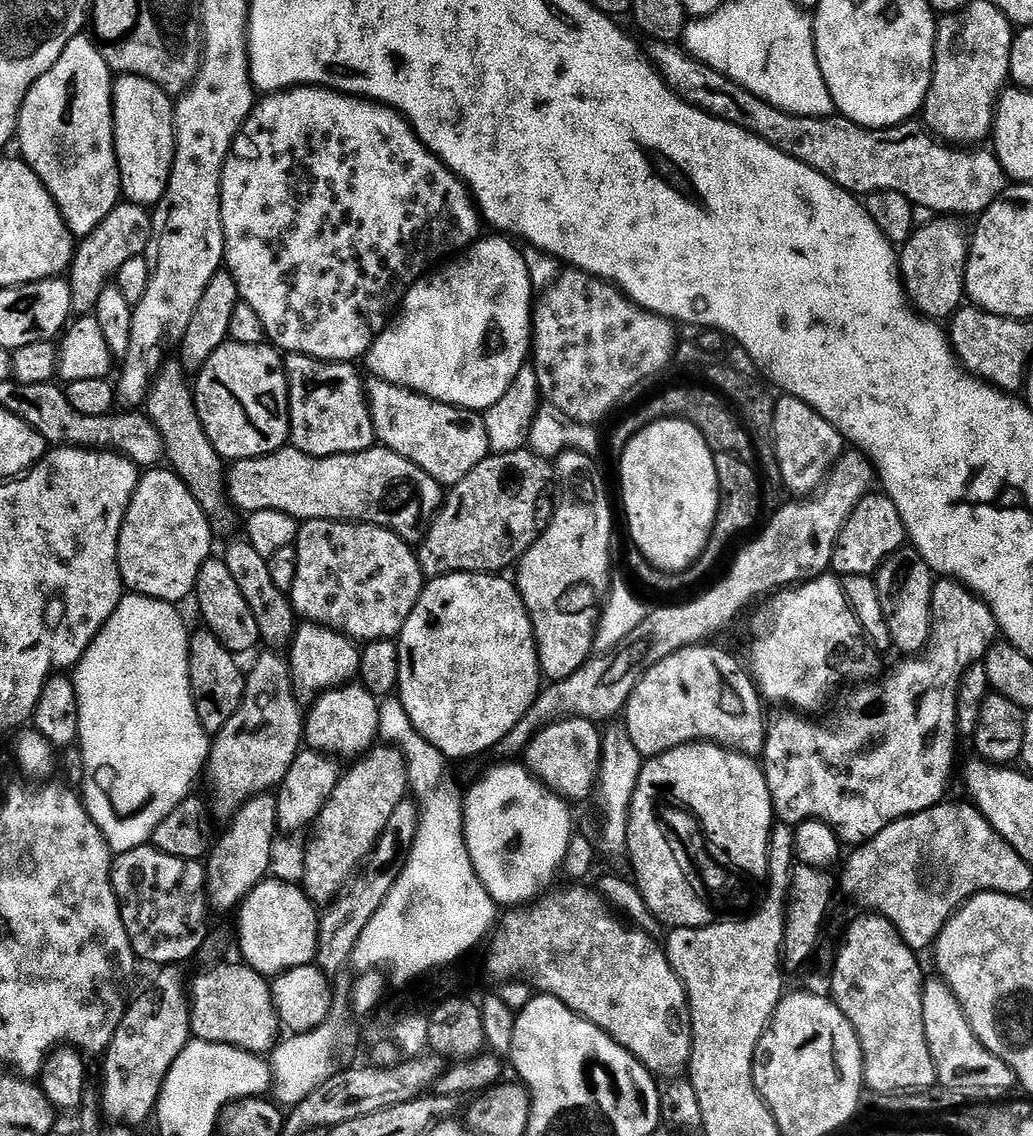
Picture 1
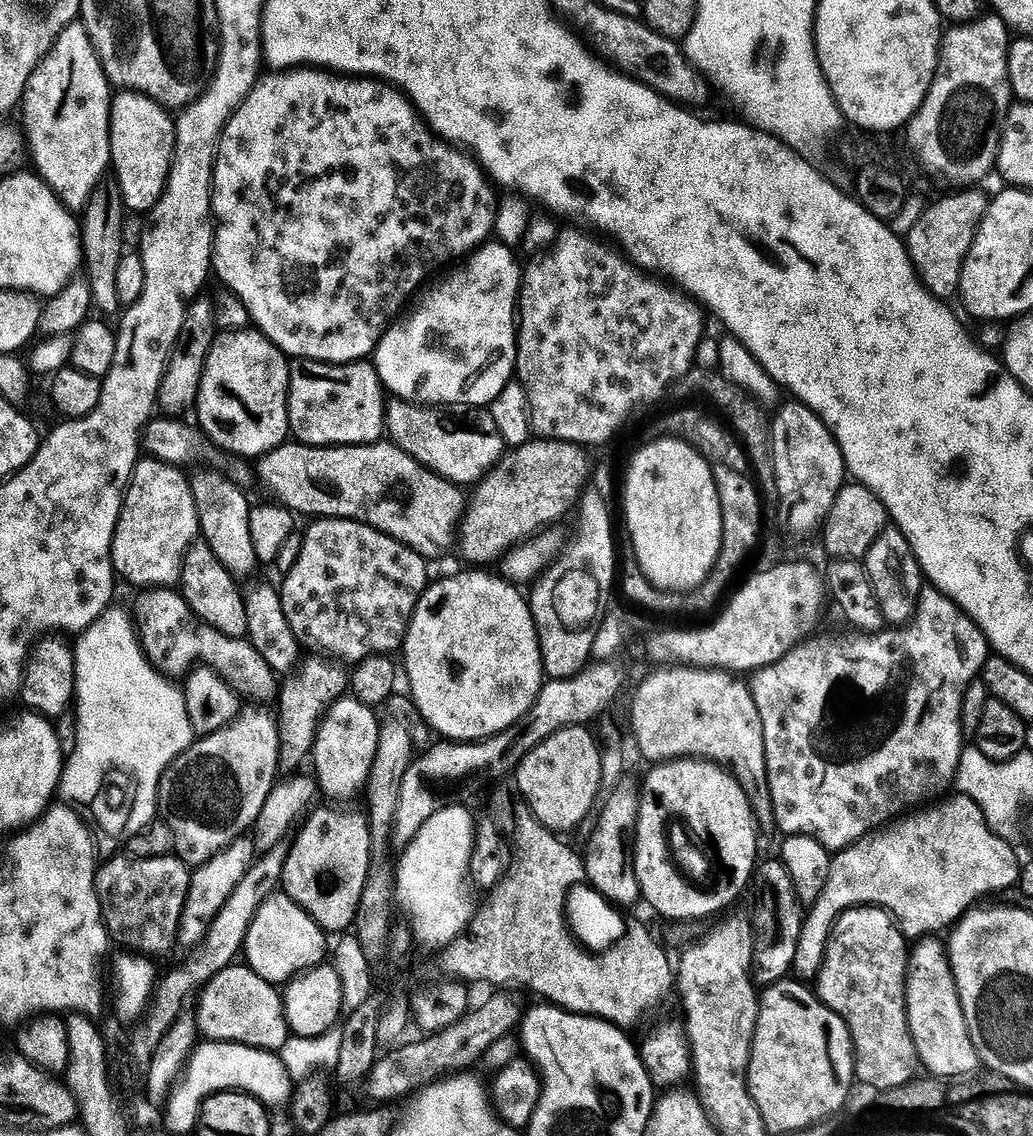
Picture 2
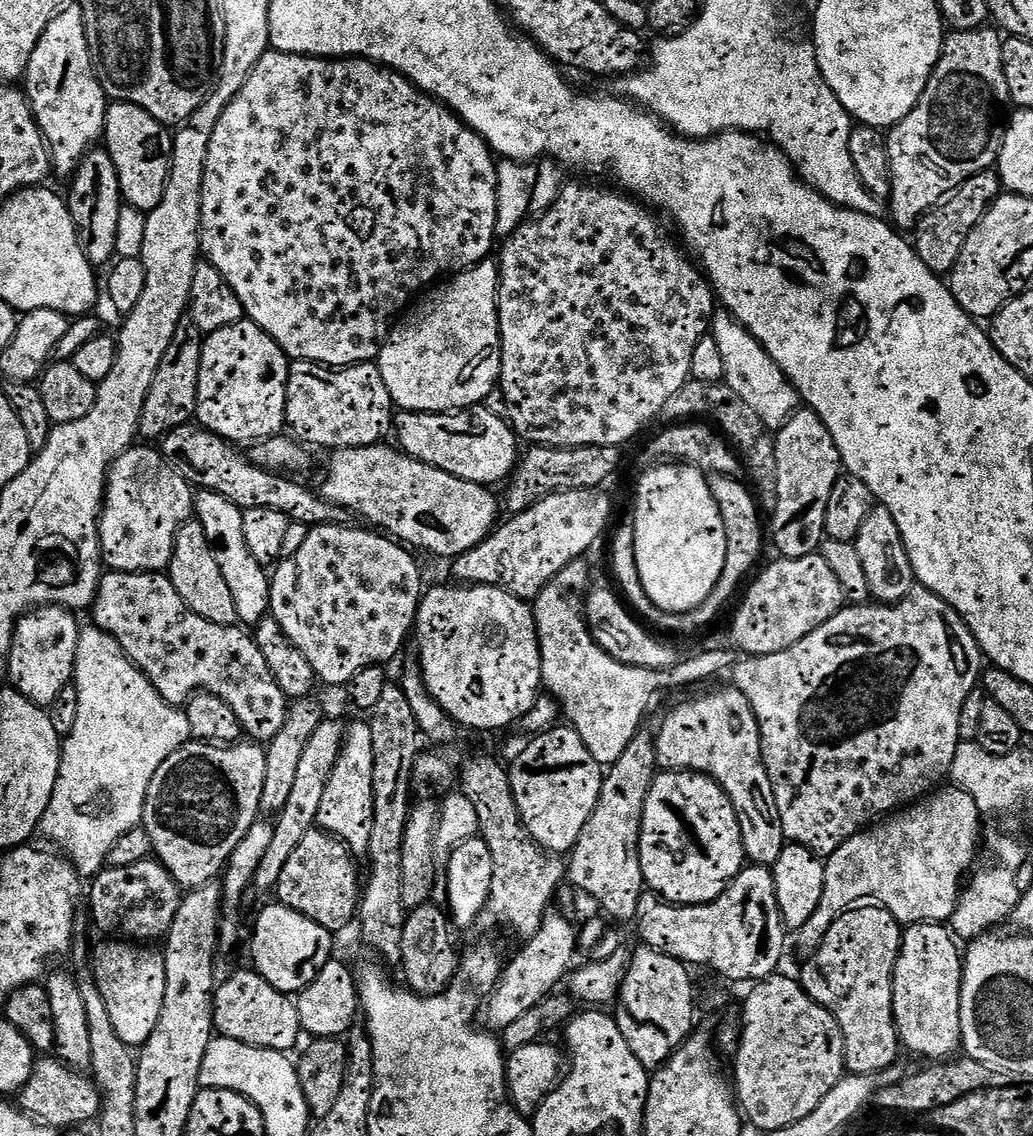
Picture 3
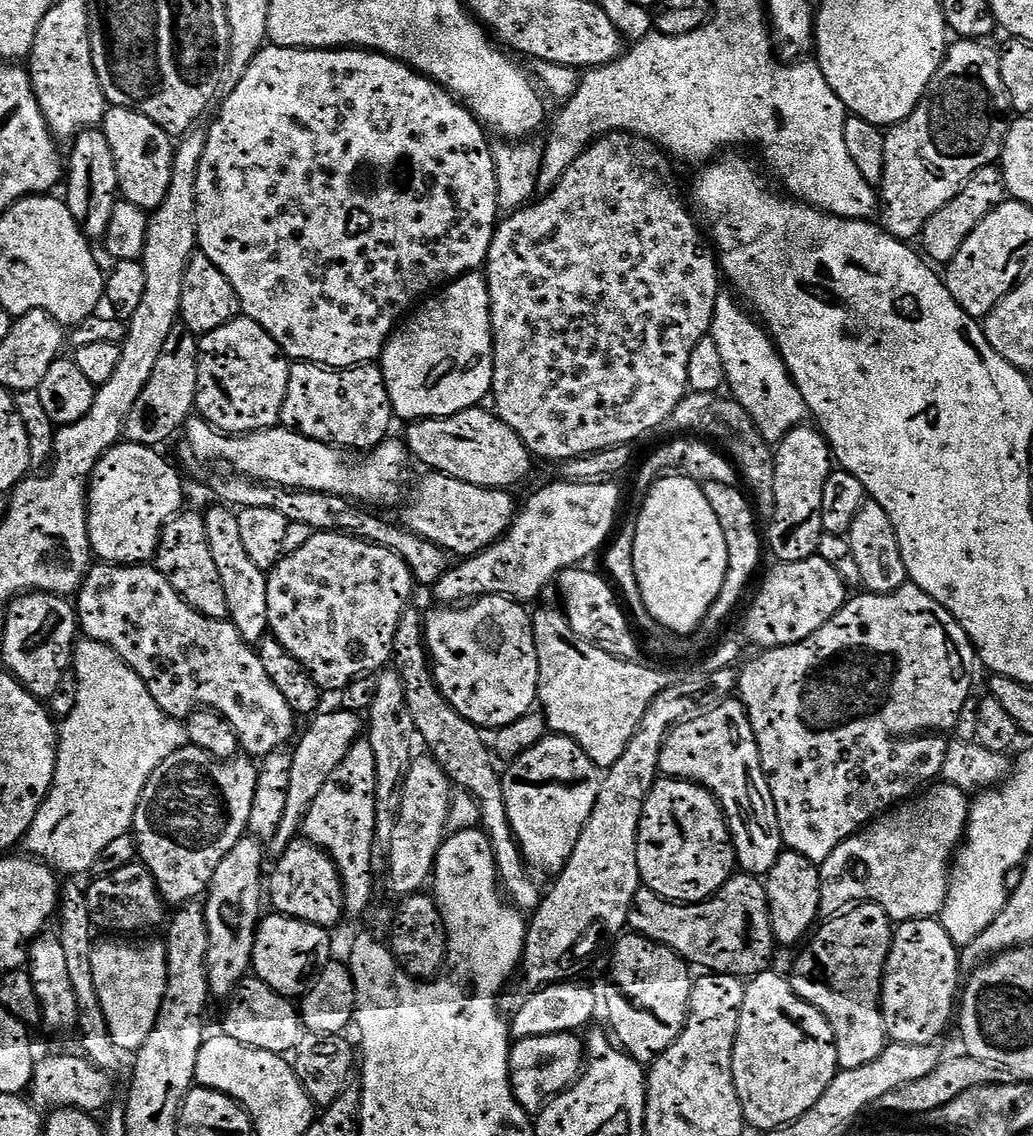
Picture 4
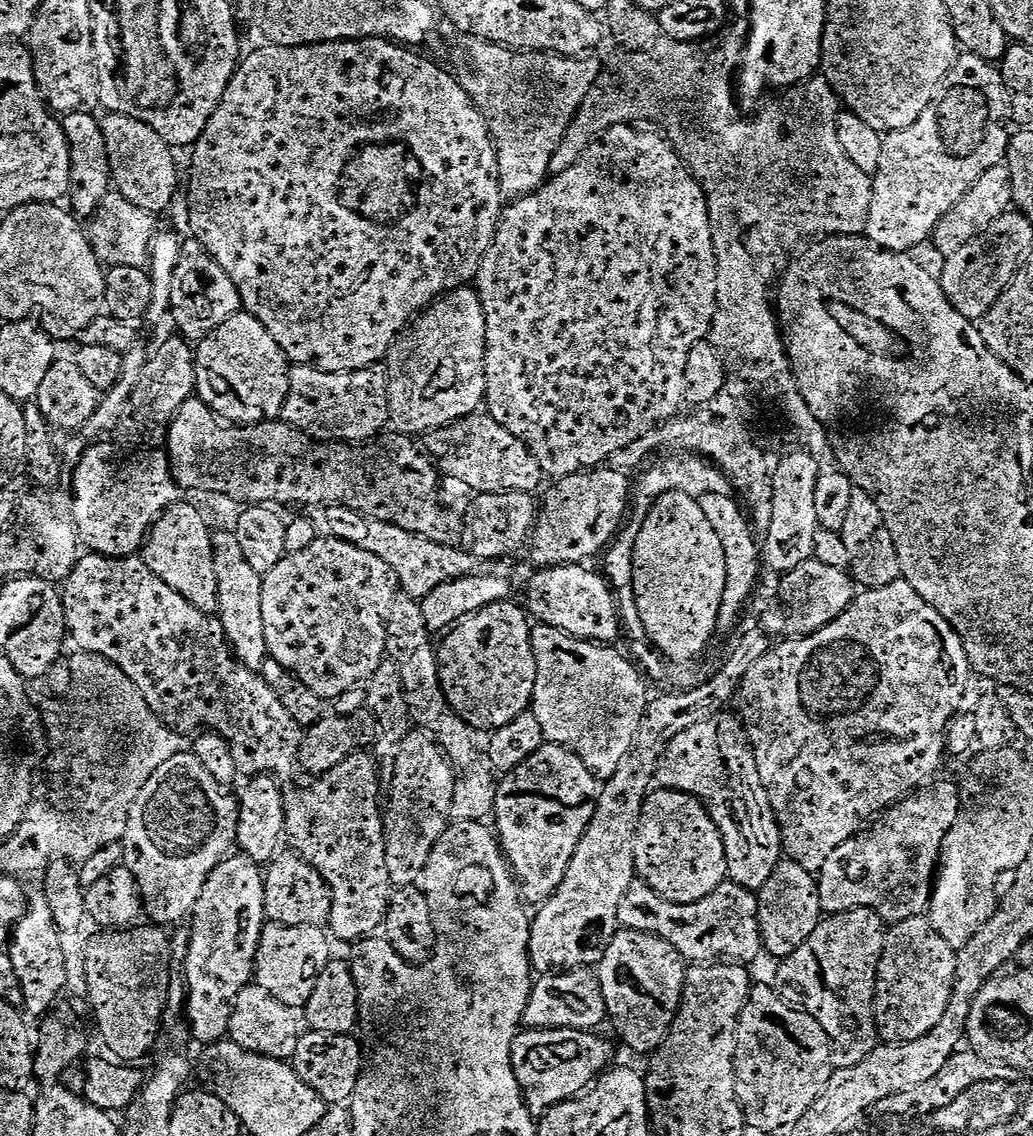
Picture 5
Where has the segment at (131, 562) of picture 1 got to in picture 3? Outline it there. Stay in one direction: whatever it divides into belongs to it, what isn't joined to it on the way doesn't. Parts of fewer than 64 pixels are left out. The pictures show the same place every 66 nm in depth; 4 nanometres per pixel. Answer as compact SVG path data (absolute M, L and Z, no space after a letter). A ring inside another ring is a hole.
M133 446L108 473L104 510L100 517L102 560L114 572L160 574L172 563L176 535L194 516L194 488L152 446Z

